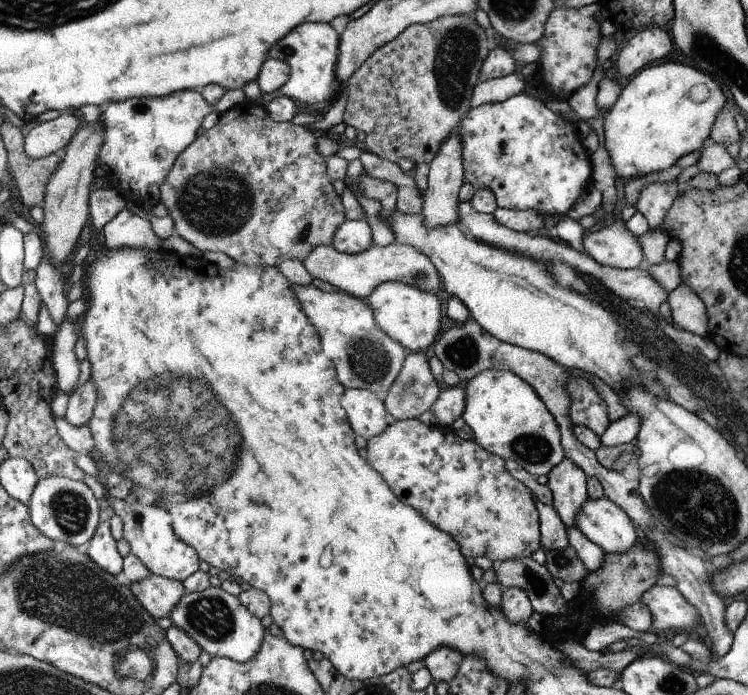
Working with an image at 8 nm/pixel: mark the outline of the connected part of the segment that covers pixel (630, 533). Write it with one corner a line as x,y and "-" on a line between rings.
588,497
577,512
575,526
605,553
623,553
640,539
631,518
606,497

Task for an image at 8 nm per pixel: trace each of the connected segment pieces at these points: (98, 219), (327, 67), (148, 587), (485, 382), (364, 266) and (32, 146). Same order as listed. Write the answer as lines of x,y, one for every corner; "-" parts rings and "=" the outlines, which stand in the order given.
112,188
94,189
89,194
89,225
93,230
101,230
125,207
125,203
124,196
=
304,22
296,26
290,34
270,46
268,58
278,59
290,65
289,81
280,88
284,95
293,98
307,111
326,110
338,98
332,97
332,86
337,83
337,62
339,51
338,32
328,24
=
154,574
128,588
155,619
168,617
185,596
184,582
=
488,369
464,384
465,409
461,416
472,429
472,438
487,451
516,462
538,478
565,457
559,426
536,391
510,371
=
392,243
381,247
373,245
368,250
357,255
349,255
337,251
332,247
317,247
313,249
311,256
303,262
306,270
315,278
330,282
341,291
358,298
366,298
380,283
386,281
398,281
404,284
418,287
436,295
442,290
443,280
432,261
419,250
410,245
=
68,111
54,120
38,123
25,136
24,148
29,157
39,159
65,150
83,124
78,113

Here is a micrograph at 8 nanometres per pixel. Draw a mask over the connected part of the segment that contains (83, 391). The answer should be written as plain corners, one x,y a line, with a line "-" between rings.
88,379
69,396
68,410
64,419
74,426
88,423
95,411
97,400
97,386
92,379

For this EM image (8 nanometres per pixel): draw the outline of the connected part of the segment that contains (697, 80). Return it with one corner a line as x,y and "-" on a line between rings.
668,61
640,70
603,118
605,148
617,172
618,188
632,177
664,170
682,156
700,150
724,104
726,97
718,82
698,67

